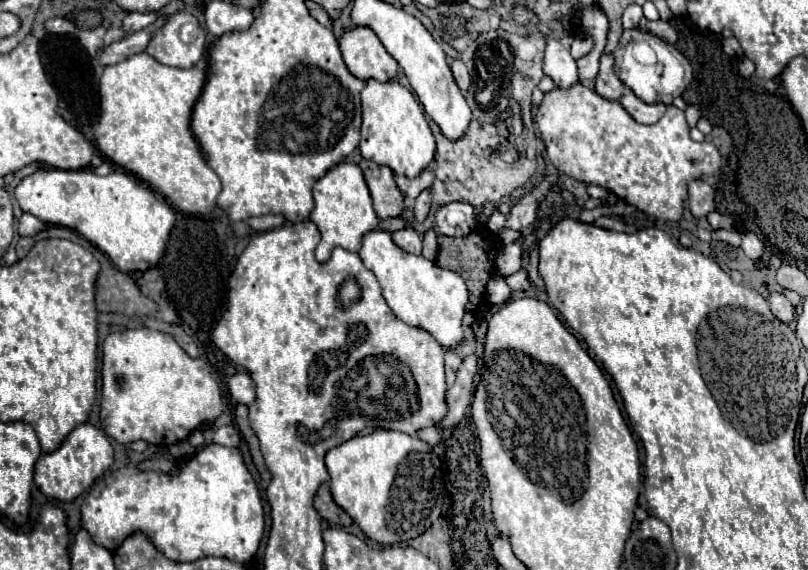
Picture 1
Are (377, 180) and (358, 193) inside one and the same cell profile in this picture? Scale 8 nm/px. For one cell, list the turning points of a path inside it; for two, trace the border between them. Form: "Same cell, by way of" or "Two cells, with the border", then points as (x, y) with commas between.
Two cells, with the border (358, 165), (362, 168), (366, 183), (370, 188), (370, 195), (372, 196), (376, 215), (381, 220), (401, 217)

